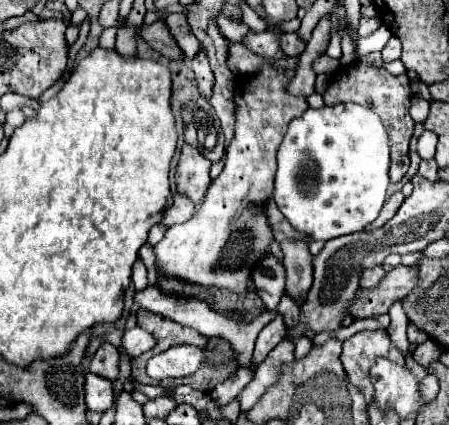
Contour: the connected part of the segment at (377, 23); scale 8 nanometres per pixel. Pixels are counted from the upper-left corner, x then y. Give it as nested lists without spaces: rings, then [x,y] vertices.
[[[372,17],[372,18],[360,18],[359,28],[357,30],[357,34],[360,37],[368,37],[371,35],[376,29],[378,29],[382,24],[382,20],[380,17]]]

